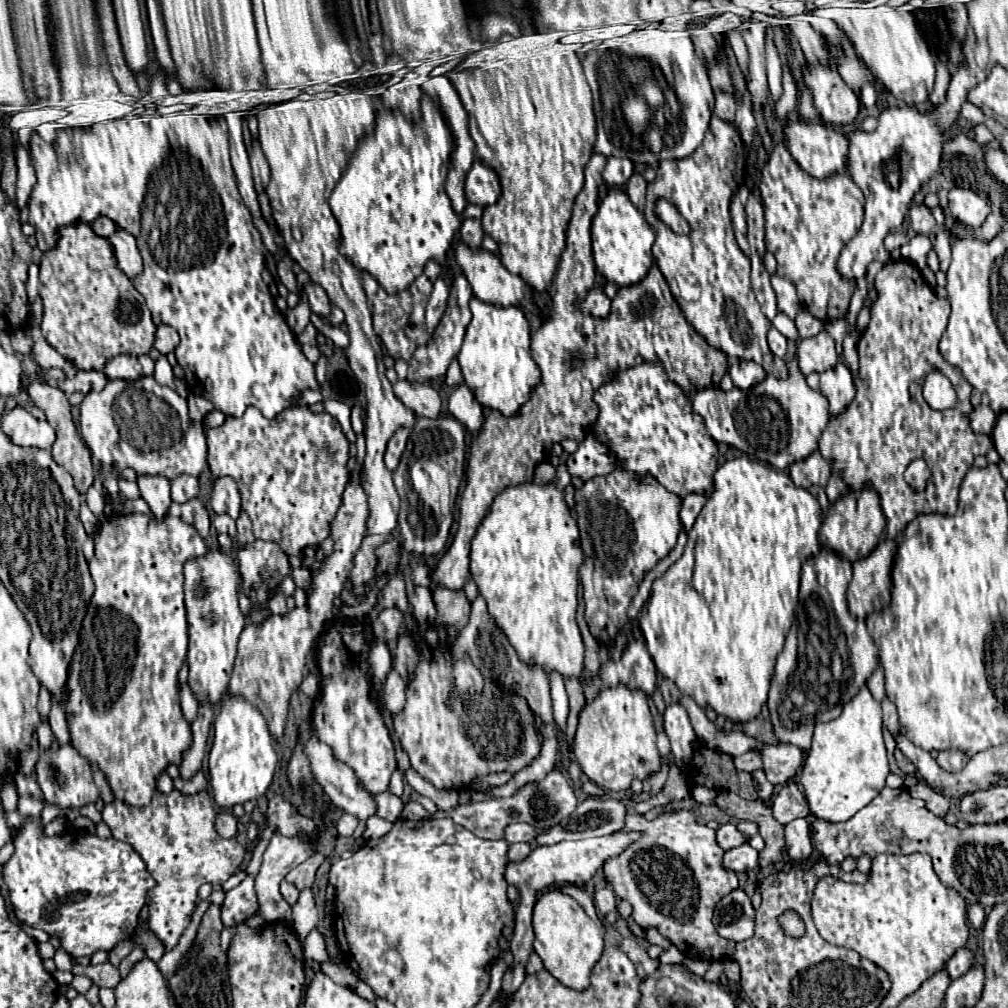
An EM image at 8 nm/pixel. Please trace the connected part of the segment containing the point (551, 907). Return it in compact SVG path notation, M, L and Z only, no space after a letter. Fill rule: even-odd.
M549 890L535 902L533 930L537 944L541 944L539 954L545 968L567 988L585 990L589 986L589 974L603 952L603 930L571 896L559 890Z

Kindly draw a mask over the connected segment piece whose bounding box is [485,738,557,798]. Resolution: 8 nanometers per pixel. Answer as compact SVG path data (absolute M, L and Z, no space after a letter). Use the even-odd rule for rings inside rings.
M547 738L543 740L541 754L523 770L519 770L505 786L501 788L487 788L487 794L493 794L496 798L509 798L515 794L517 788L525 786L527 782L539 782L543 780L553 768L555 768L555 758L557 758L557 738Z

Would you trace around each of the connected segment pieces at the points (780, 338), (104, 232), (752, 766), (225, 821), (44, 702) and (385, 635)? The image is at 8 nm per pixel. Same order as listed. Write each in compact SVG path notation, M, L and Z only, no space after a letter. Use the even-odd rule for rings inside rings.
M775 326L769 328L767 340L769 340L769 348L771 348L771 352L775 356L785 356L785 352L787 352L787 338Z
M97 218L97 220L93 220L91 228L95 230L95 234L99 234L103 238L107 238L109 234L113 234L117 230L117 226L115 226L115 222L111 218Z
M749 750L749 752L741 754L741 756L737 756L733 762L735 762L735 768L739 772L755 772L755 770L763 768L763 760L761 760L759 750Z
M221 812L217 814L215 828L221 838L233 838L237 834L237 818L231 812Z
M41 688L41 694L39 694L39 712L41 712L41 720L43 722L47 722L49 710L51 710L51 694L45 688Z
M397 608L385 609L379 614L379 618L375 620L373 632L375 632L377 640L389 642L391 638L395 638L399 634L401 626L403 626L401 610L397 610Z

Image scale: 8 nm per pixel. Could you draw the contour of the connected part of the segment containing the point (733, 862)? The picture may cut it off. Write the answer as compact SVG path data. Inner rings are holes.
M747 842L727 850L723 854L723 862L725 870L733 870L733 872L747 872L747 870L755 870L757 868L757 850L751 848Z

